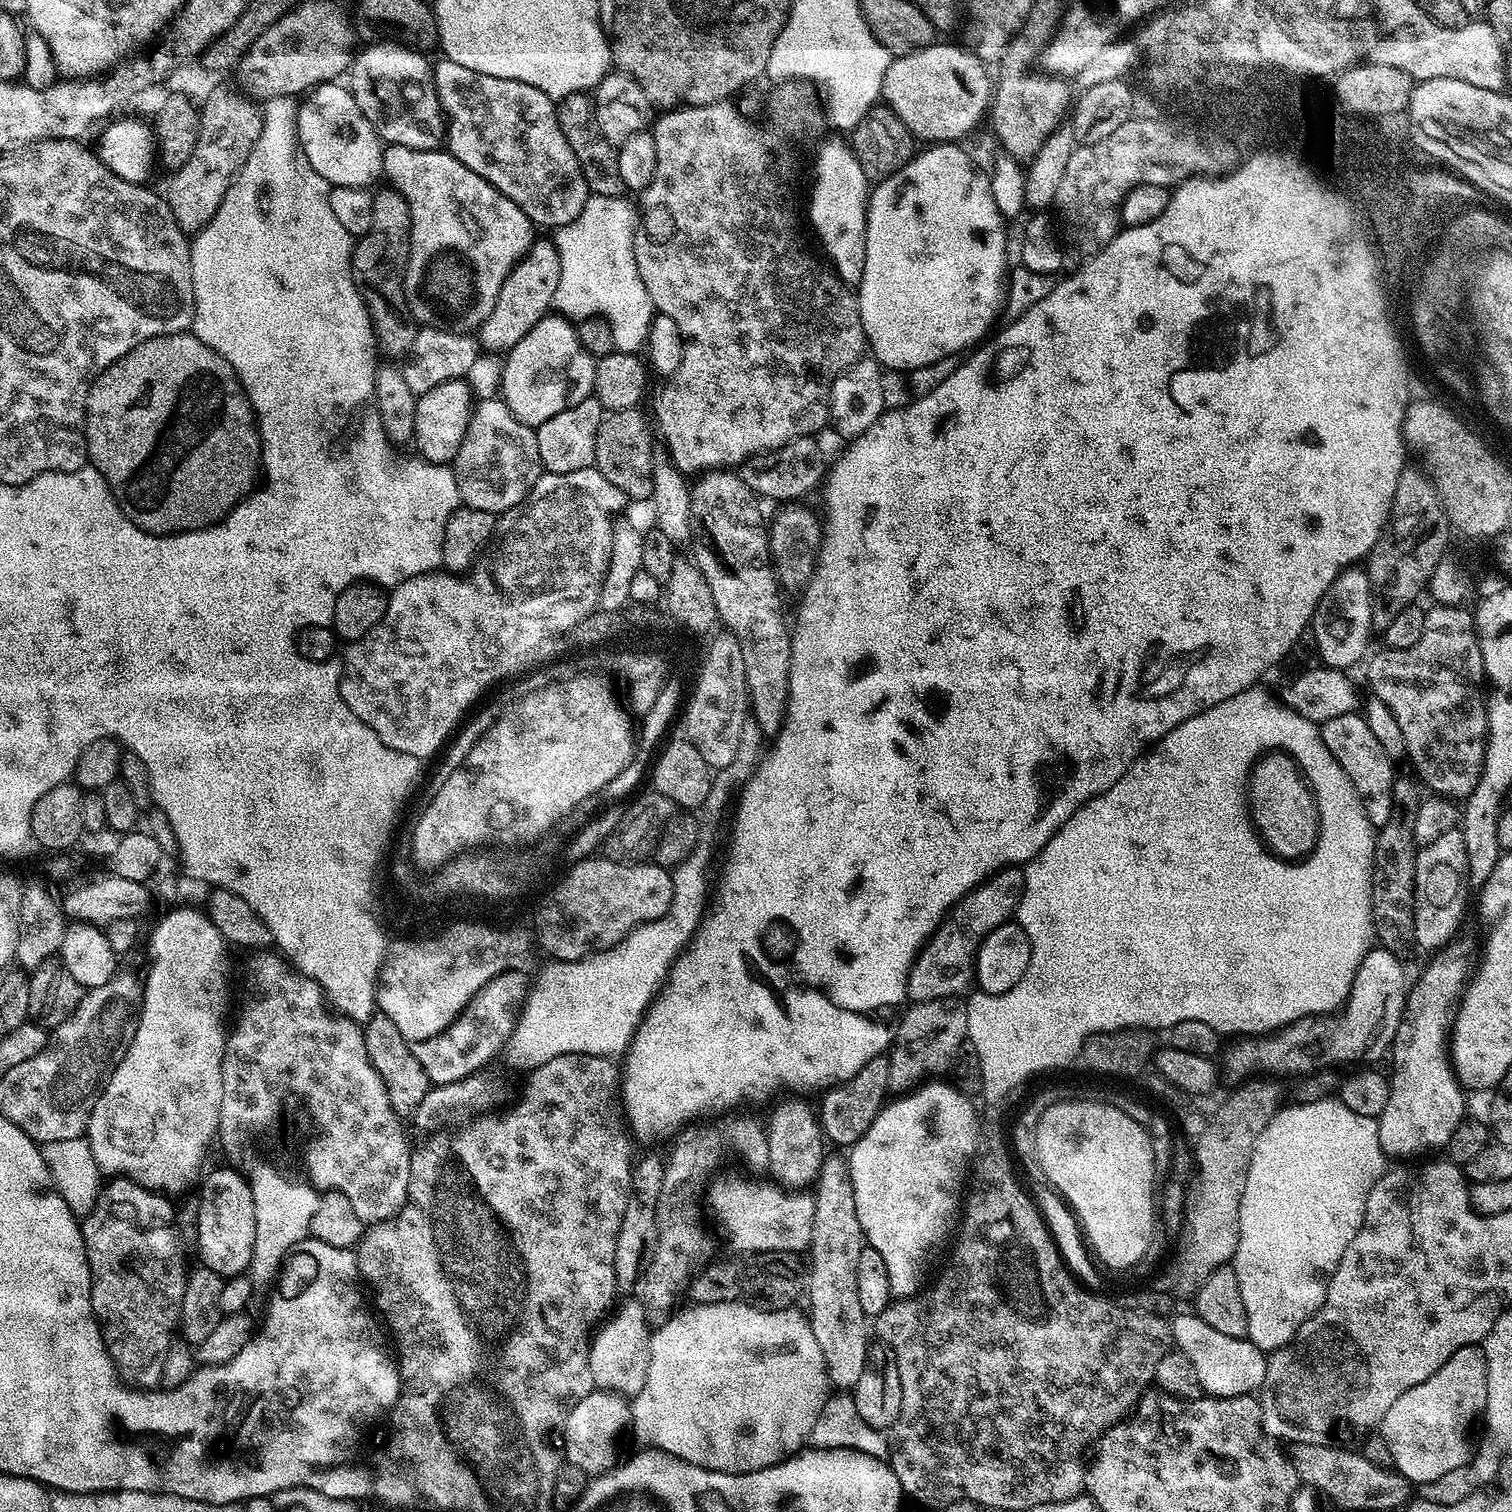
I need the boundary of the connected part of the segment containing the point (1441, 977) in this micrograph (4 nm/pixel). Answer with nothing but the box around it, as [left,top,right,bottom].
[1378,934,1482,1157]

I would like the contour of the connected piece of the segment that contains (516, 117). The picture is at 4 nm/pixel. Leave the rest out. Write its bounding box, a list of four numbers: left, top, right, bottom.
[431,58,590,230]

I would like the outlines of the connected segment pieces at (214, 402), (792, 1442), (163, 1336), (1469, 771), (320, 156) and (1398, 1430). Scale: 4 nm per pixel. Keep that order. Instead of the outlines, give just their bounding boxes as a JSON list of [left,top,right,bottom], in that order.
[[84,331,260,534],[630,1300,830,1474],[80,1208,190,1390],[1367,606,1490,801],[296,83,384,188],[1378,1344,1488,1486]]

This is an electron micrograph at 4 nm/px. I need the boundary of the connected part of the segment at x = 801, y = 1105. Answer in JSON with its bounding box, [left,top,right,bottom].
[766,1094,826,1186]

